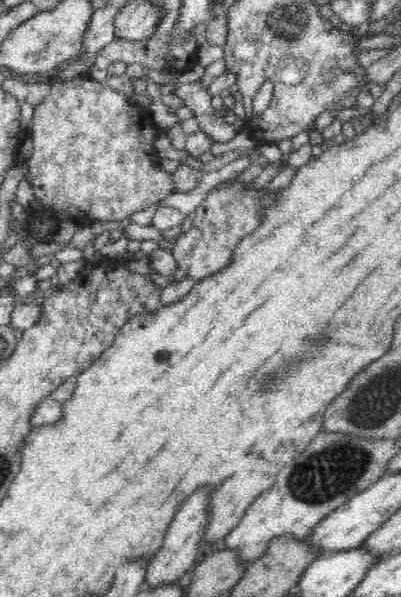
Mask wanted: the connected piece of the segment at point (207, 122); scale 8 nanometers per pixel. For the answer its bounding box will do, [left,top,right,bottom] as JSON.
[172,81,234,141]

